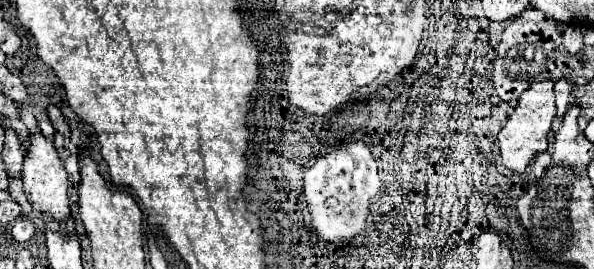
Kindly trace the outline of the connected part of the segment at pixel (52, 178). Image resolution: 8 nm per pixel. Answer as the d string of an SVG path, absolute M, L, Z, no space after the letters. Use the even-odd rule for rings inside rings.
M32 133L28 153L24 157L24 167L22 167L22 181L24 181L24 193L30 205L38 211L50 213L56 221L68 223L70 217L70 181L68 173L60 163L60 157L54 149L54 143L48 141L42 133Z

